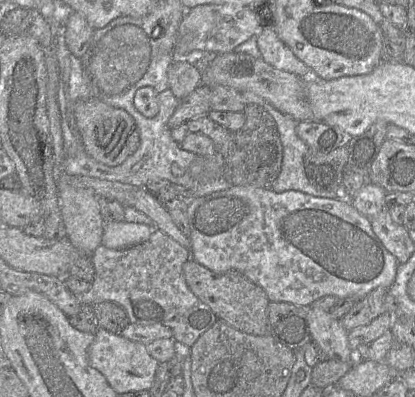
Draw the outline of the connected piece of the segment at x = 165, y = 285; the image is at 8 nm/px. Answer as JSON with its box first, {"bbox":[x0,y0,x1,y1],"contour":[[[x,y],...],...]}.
{"bbox":[74,229,218,347],"contour":[[[155,229],[147,241],[126,249],[114,250],[99,245],[90,256],[94,267],[94,278],[90,288],[84,293],[74,295],[81,305],[116,303],[124,309],[129,323],[162,324],[171,329],[172,339],[191,347],[218,320],[218,317],[207,304],[193,294],[186,284],[182,266],[190,258],[188,248],[181,246],[158,229]]]}

